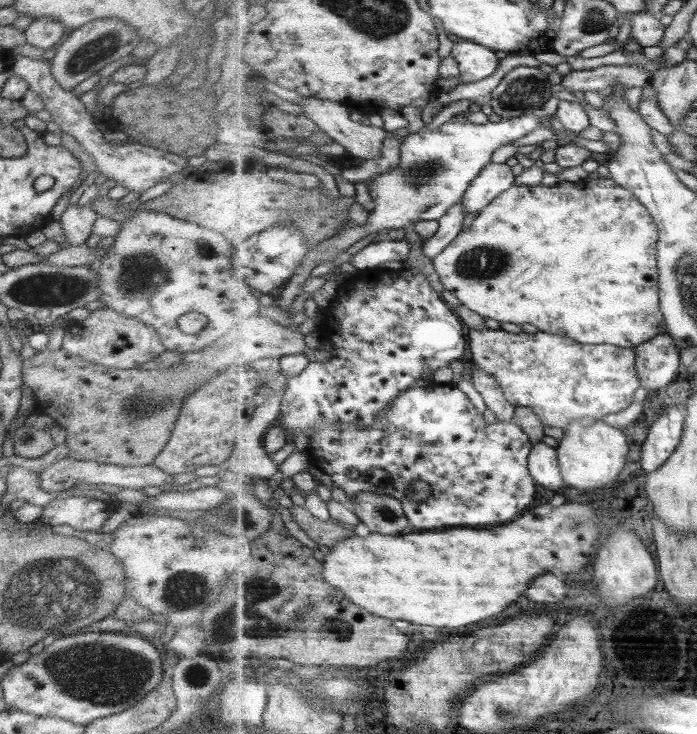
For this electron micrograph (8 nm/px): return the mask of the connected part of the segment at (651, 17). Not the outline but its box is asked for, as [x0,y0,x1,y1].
[631,11,668,47]

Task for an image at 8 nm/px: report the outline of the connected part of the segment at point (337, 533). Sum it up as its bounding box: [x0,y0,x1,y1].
[290,505,356,548]

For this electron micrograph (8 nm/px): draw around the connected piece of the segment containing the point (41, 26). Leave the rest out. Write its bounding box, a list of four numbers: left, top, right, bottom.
[24,18,67,51]

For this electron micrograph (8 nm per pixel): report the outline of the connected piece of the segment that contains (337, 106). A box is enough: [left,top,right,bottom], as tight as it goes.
[301,97,388,161]

